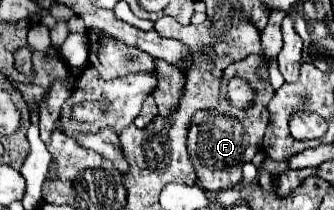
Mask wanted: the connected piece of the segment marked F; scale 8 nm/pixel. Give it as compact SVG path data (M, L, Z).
M247 56L241 62L229 64L223 70L223 78L221 78L221 86L227 84L229 78L233 76L241 76L247 82L253 82L253 86L257 86L257 102L251 110L237 110L235 106L225 102L225 96L221 96L219 106L211 108L211 110L199 110L193 120L191 120L191 128L189 128L189 138L187 138L187 150L189 150L189 158L191 164L195 168L197 180L205 190L227 190L233 188L241 182L243 174L241 174L241 166L243 162L251 162L251 158L261 150L263 146L263 134L269 122L269 112L267 112L267 104L273 98L273 86L269 84L269 80L261 80L261 76L257 74L257 68L261 64L261 56Z

